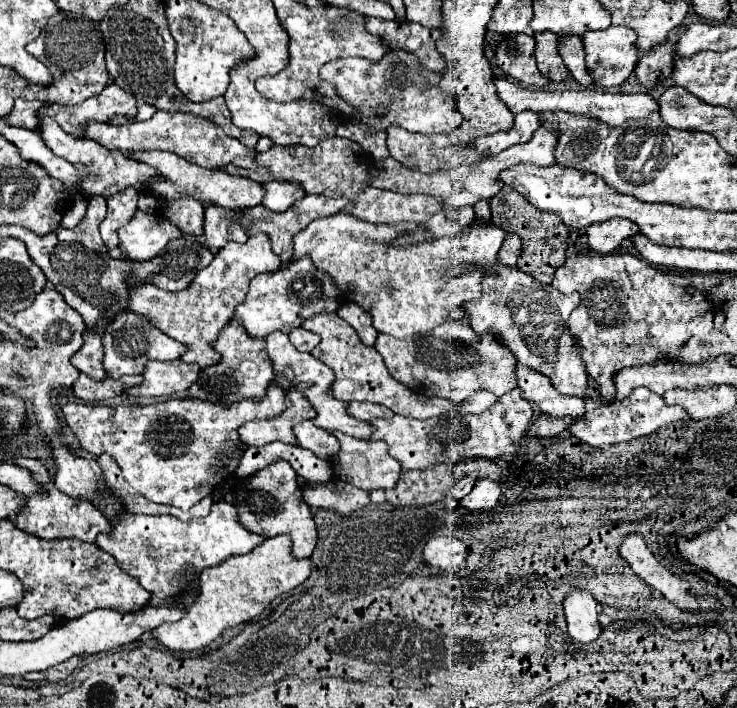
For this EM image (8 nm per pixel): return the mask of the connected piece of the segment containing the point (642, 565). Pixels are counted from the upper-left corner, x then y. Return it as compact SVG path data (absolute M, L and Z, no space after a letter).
M626 534L622 544L618 546L620 556L630 564L630 568L656 592L666 596L678 608L706 612L706 610L720 610L720 602L714 598L694 598L688 594L688 582L668 572L646 548L642 534Z

